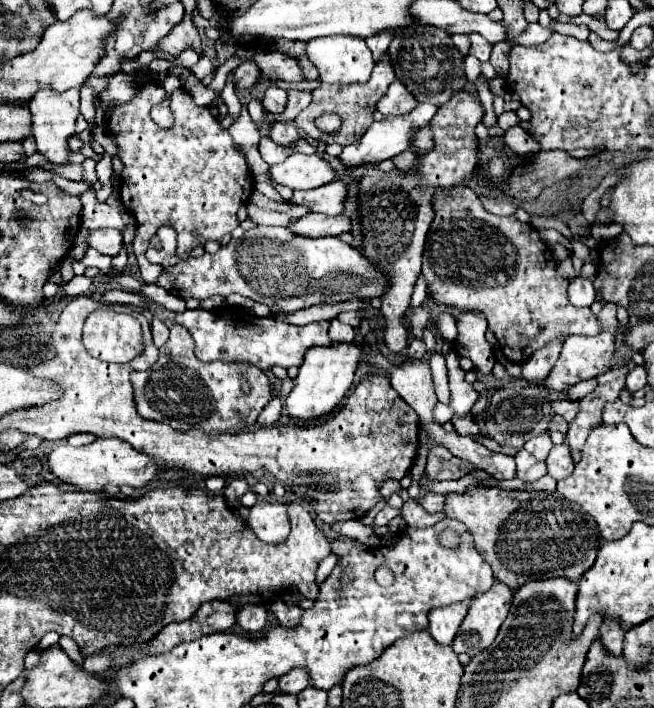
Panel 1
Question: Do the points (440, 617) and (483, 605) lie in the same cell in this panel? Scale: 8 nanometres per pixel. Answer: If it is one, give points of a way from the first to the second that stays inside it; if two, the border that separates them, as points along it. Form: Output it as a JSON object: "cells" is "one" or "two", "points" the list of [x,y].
{"cells":"two","points":[[452,645],[457,631],[468,615],[469,607],[474,598]]}

